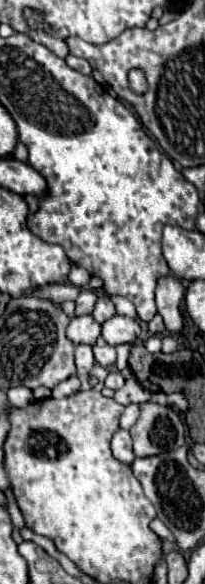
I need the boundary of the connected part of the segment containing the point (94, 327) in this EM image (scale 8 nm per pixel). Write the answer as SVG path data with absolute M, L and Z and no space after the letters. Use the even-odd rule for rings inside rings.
M73 316L67 328L67 338L73 344L89 344L93 346L97 336L101 334L101 324L91 316Z

